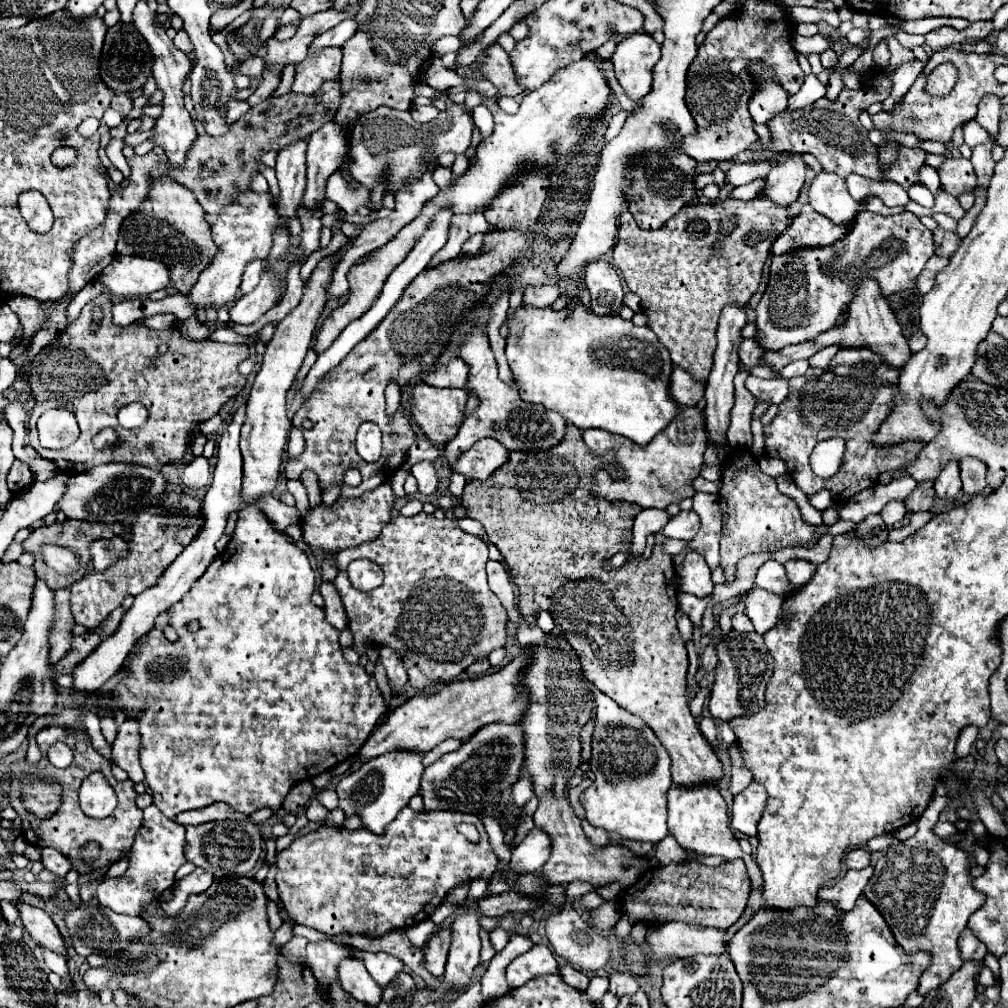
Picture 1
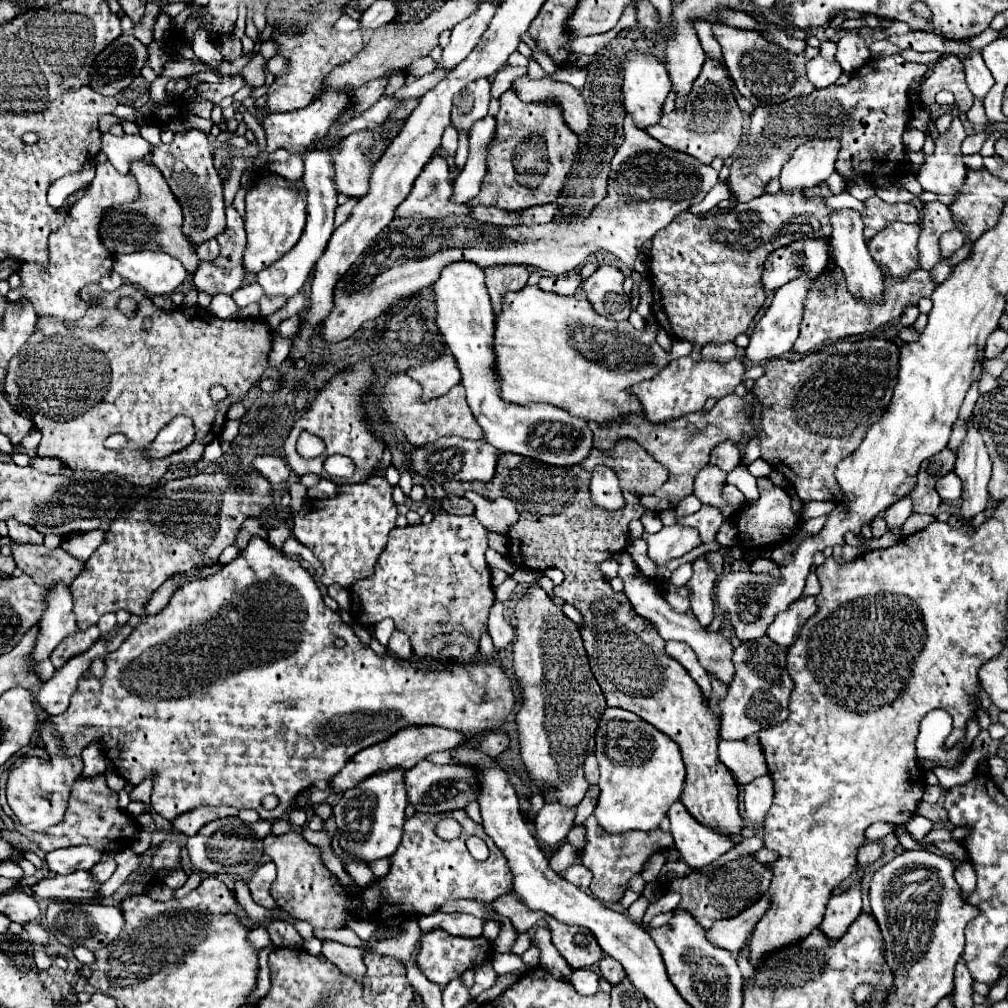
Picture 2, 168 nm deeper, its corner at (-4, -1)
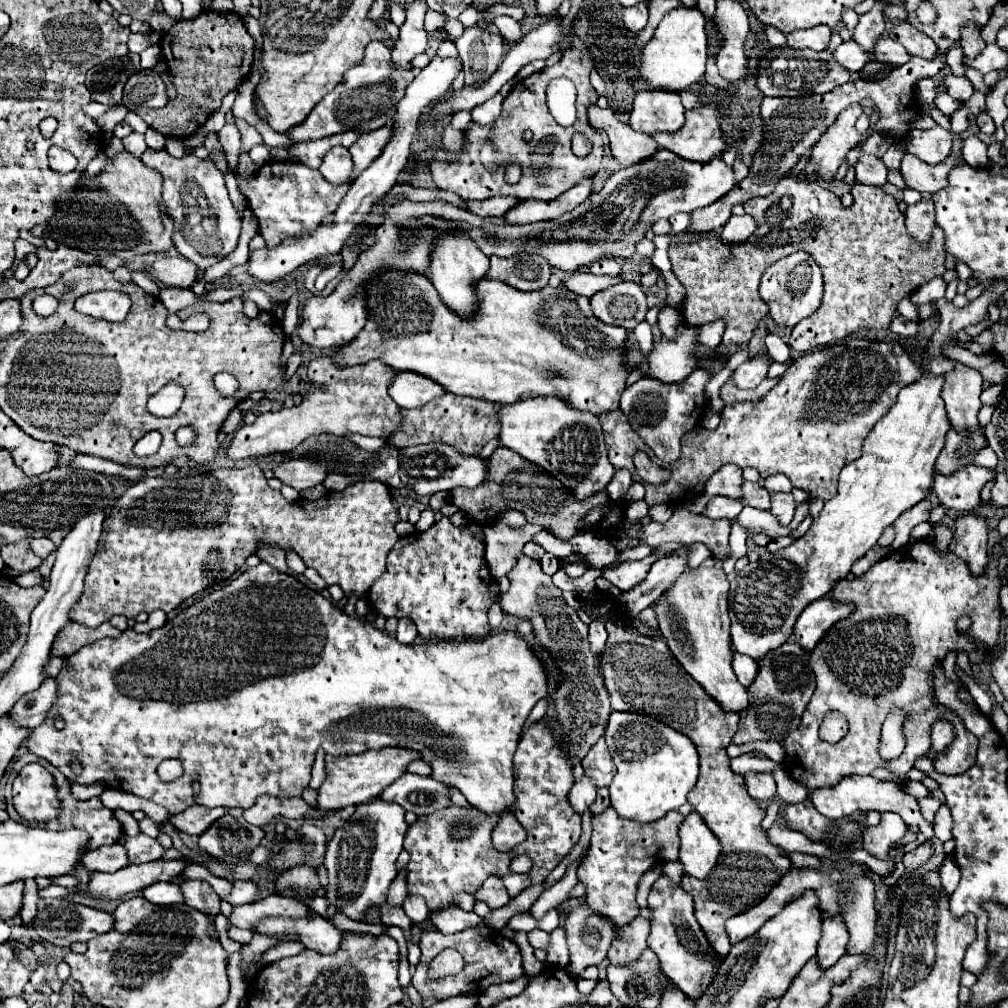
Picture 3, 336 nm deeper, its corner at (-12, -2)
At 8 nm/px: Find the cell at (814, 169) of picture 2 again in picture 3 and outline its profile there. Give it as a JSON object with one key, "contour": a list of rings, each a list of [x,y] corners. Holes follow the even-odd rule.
{"contour":[[[848,106],[836,122],[820,136],[820,140],[812,148],[810,164],[816,164],[816,176],[824,182],[832,182],[834,174],[842,166],[846,152],[856,146],[864,136],[854,128],[858,116],[862,114],[862,106]]]}

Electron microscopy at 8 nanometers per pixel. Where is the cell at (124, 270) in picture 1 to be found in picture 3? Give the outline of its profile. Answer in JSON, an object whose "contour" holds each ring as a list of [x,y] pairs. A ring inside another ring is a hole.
{"contour":[[[160,254],[146,272],[152,276],[152,280],[168,288],[190,288],[198,278],[198,266],[194,262],[170,254]]]}

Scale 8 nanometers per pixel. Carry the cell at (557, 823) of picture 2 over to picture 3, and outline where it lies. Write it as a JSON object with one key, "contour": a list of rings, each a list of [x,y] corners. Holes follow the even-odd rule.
{"contour":[[[582,778],[578,782],[574,782],[570,794],[568,794],[568,802],[570,806],[578,812],[578,814],[584,814],[584,810],[590,808],[590,804],[596,800],[596,786],[594,786],[594,780],[590,778]]]}

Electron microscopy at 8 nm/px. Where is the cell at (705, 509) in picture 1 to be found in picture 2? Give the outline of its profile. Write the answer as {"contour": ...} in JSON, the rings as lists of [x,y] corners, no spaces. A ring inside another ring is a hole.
{"contour":[[[702,505],[702,509],[696,511],[696,513],[692,513],[692,515],[676,517],[676,523],[678,525],[684,525],[684,527],[698,529],[700,539],[704,543],[708,543],[708,541],[714,541],[716,539],[716,533],[718,533],[720,525],[724,523],[724,517],[722,517],[722,513],[718,509],[708,507],[708,505]]]}

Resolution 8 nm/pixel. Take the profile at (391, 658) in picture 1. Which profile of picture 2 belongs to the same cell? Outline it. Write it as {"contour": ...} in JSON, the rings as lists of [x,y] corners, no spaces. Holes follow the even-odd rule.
{"contour":[[[396,629],[396,631],[392,633],[390,641],[388,641],[388,651],[390,651],[392,655],[396,655],[398,659],[404,659],[404,661],[410,659],[410,655],[412,655],[412,647],[410,647],[410,639],[408,639],[408,635]]]}

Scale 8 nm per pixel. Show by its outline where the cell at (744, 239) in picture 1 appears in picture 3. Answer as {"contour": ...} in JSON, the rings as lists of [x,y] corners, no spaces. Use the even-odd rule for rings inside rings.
{"contour":[[[784,178],[778,182],[776,190],[770,196],[752,198],[746,202],[746,214],[750,214],[758,224],[748,242],[730,244],[724,242],[720,236],[716,238],[702,236],[696,242],[670,244],[668,256],[672,262],[672,270],[686,290],[686,296],[680,304],[680,314],[684,318],[684,324],[702,326],[706,322],[724,320],[726,330],[722,336],[722,348],[732,352],[746,346],[754,330],[768,312],[768,304],[762,302],[758,294],[762,272],[776,260],[796,250],[808,250],[808,254],[812,254],[824,270],[824,298],[816,314],[802,319],[792,328],[790,347],[796,352],[814,352],[816,348],[830,346],[858,330],[874,330],[874,332],[888,330],[892,318],[898,316],[900,300],[910,296],[916,288],[920,288],[934,276],[942,276],[946,272],[944,232],[937,225],[937,233],[933,233],[928,250],[924,250],[906,234],[904,214],[898,210],[894,196],[886,194],[882,188],[864,184],[856,184],[852,194],[854,194],[854,204],[850,208],[844,208],[840,198],[834,196],[834,192],[822,188],[818,182],[808,182],[808,180],[796,182],[794,178]]]}

